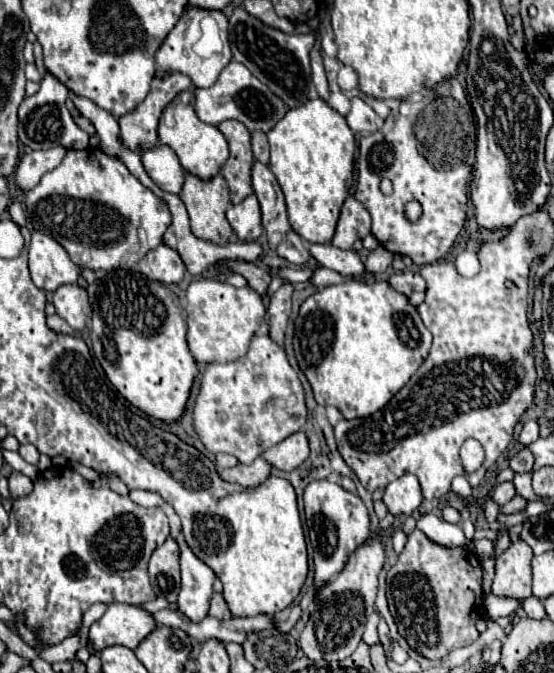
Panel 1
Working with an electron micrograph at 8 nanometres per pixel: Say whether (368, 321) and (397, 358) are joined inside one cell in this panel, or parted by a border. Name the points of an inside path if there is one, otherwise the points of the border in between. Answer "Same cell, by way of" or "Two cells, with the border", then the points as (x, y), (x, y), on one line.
Same cell, by way of (384, 341)

